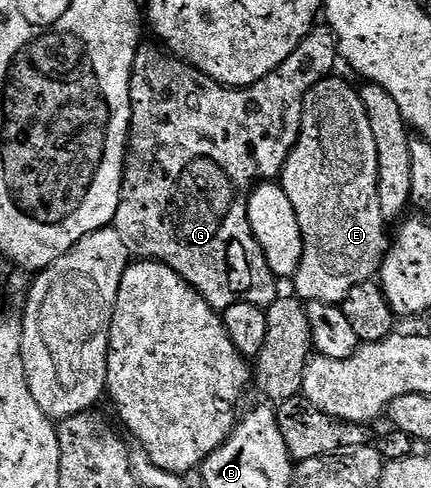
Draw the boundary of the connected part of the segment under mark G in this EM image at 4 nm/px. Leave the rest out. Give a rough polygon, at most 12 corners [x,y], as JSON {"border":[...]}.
{"border":[[339,45],[222,86],[140,48],[113,225],[216,312],[280,297],[251,231]]}

